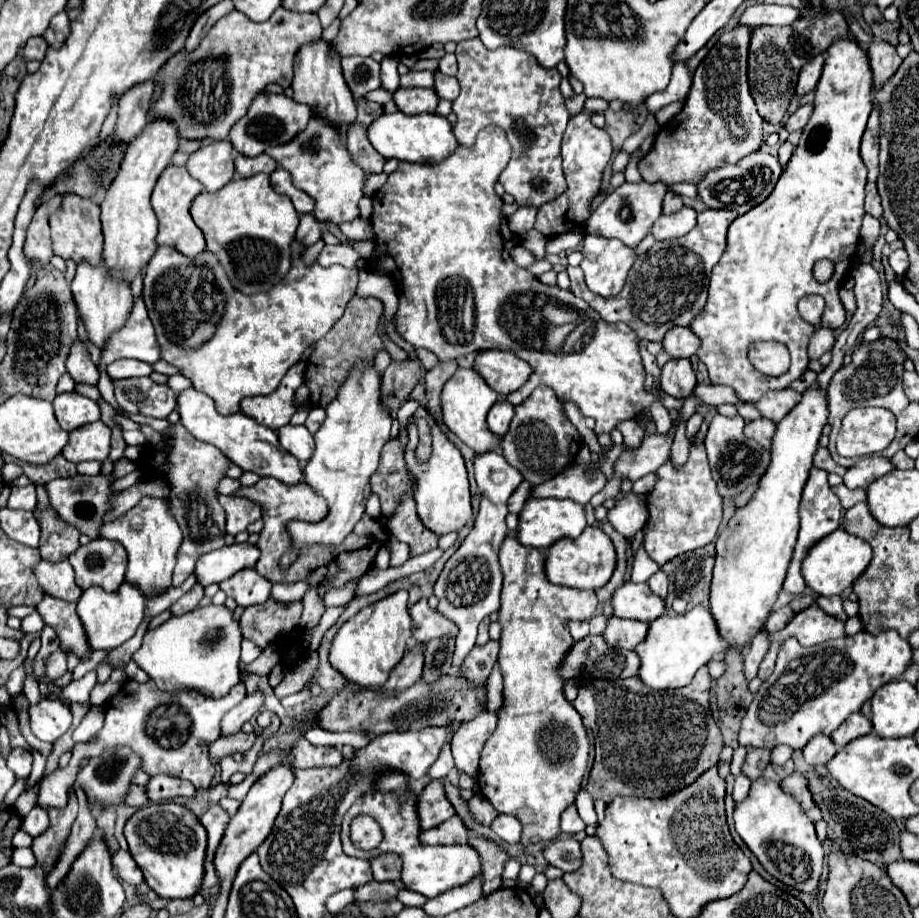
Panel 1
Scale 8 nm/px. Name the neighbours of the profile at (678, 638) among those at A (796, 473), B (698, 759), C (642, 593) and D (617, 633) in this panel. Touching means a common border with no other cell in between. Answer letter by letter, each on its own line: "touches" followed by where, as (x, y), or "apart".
A: touches (717, 628)
B: touches (670, 688)
C: touches (658, 616)
D: touches (645, 636)

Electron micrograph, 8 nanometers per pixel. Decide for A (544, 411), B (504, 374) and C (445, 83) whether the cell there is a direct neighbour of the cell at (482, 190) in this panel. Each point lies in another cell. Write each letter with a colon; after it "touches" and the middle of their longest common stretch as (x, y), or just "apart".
A: touches (545, 386)
B: touches (515, 356)
C: apart

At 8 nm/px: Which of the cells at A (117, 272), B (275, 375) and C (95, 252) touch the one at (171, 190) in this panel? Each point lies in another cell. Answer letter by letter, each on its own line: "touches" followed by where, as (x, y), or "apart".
A: touches (151, 204)
B: touches (181, 251)
C: apart

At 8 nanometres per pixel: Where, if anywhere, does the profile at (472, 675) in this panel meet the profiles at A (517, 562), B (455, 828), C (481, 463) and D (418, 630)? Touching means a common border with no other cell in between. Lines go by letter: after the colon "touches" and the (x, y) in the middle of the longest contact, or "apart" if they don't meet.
A: touches (498, 650)
B: apart
C: touches (464, 658)
D: apart

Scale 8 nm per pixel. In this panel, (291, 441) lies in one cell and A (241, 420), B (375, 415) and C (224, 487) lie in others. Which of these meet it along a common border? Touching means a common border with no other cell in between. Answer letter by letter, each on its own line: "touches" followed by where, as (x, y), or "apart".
A: touches (287, 450)
B: touches (313, 450)
C: apart

